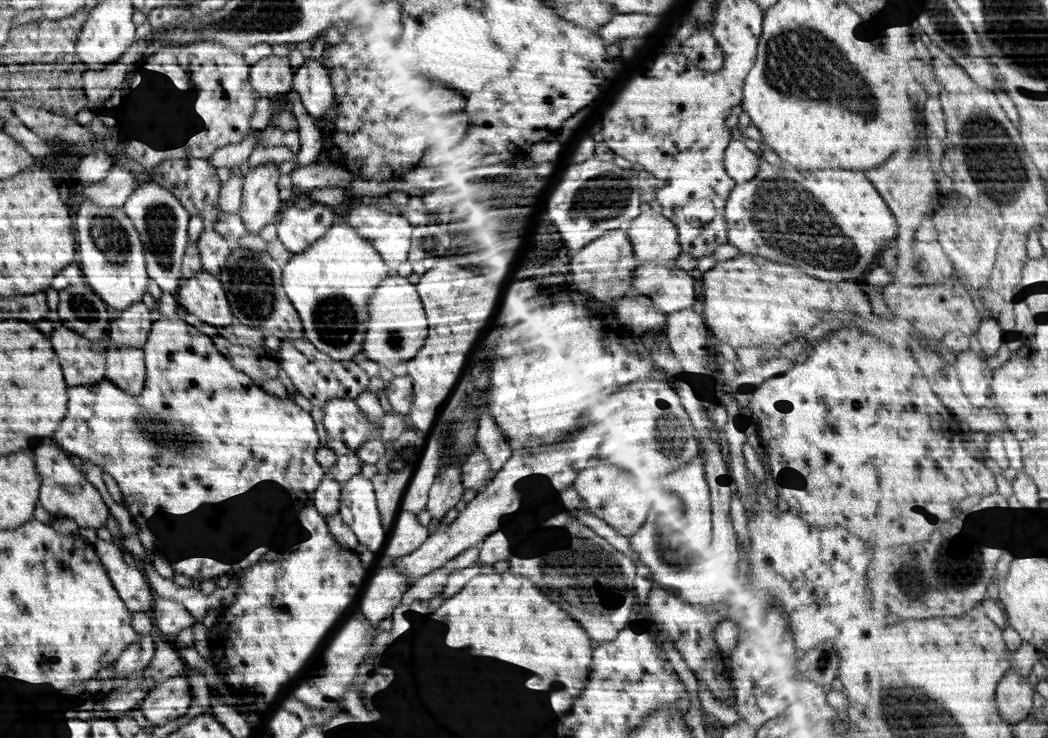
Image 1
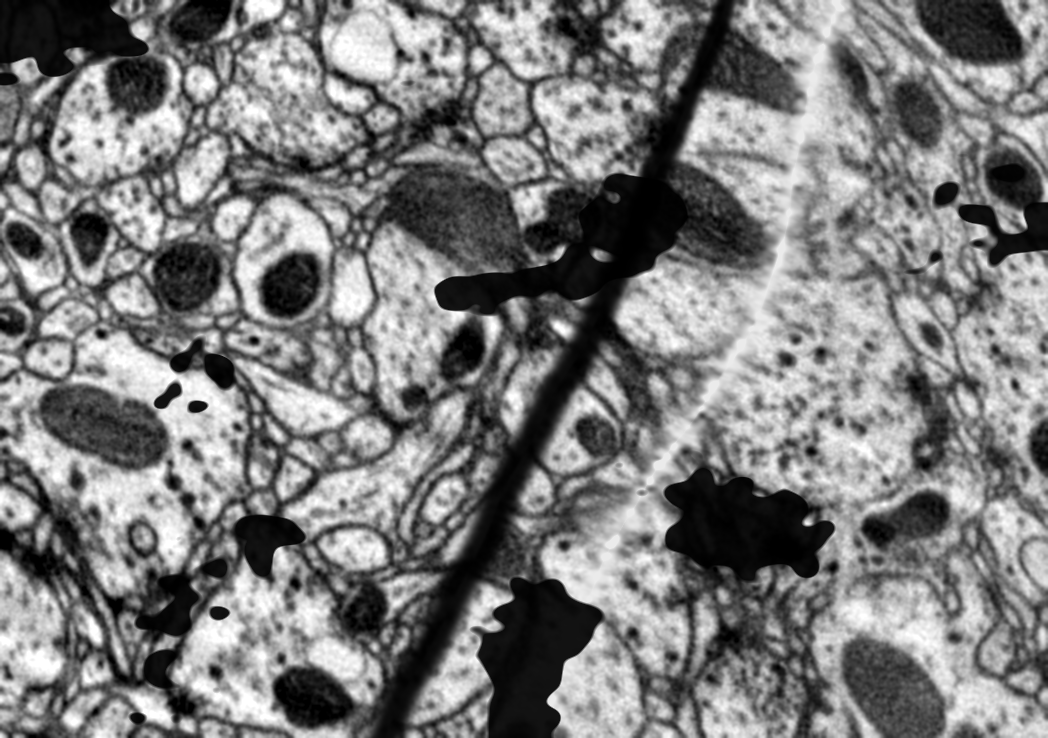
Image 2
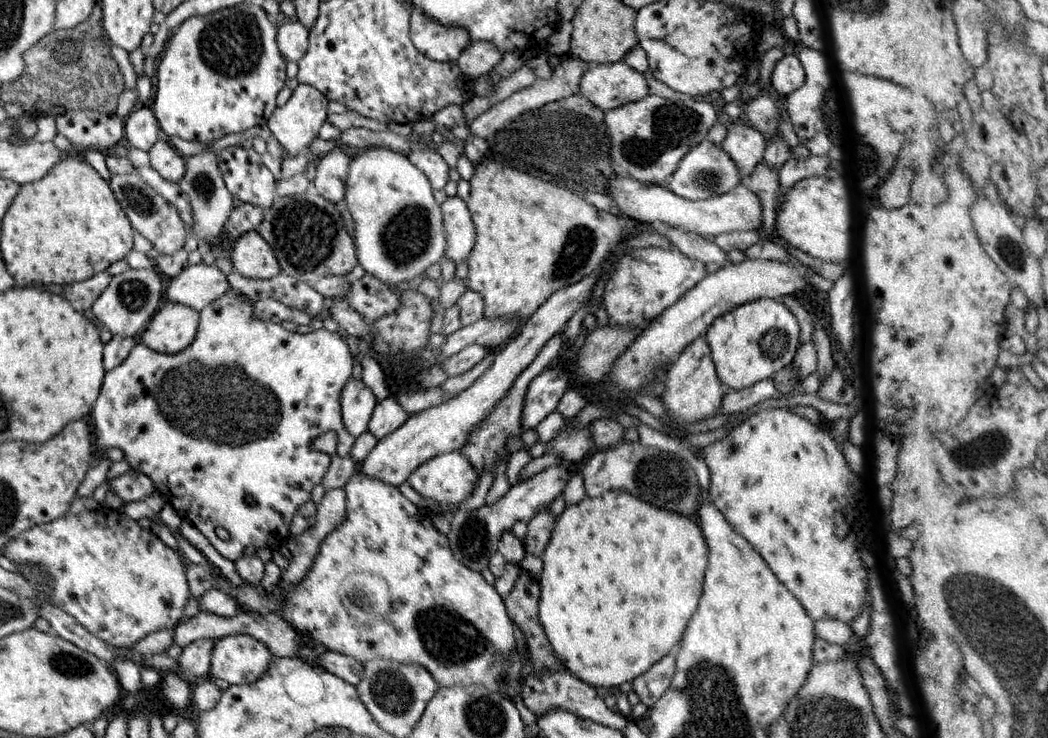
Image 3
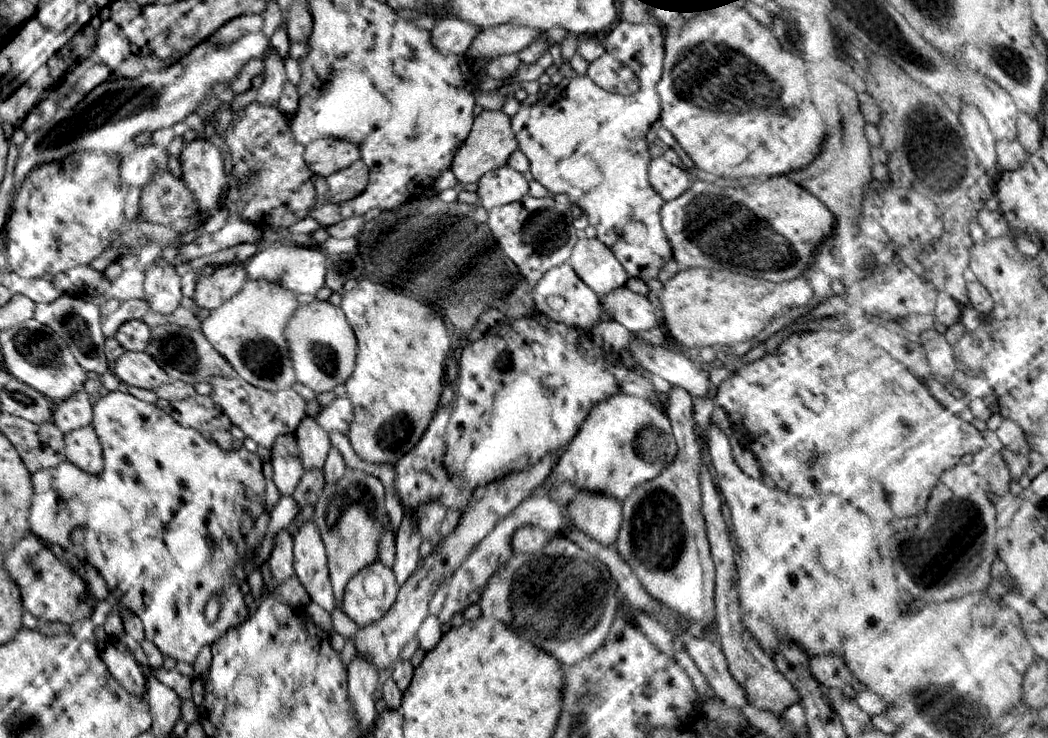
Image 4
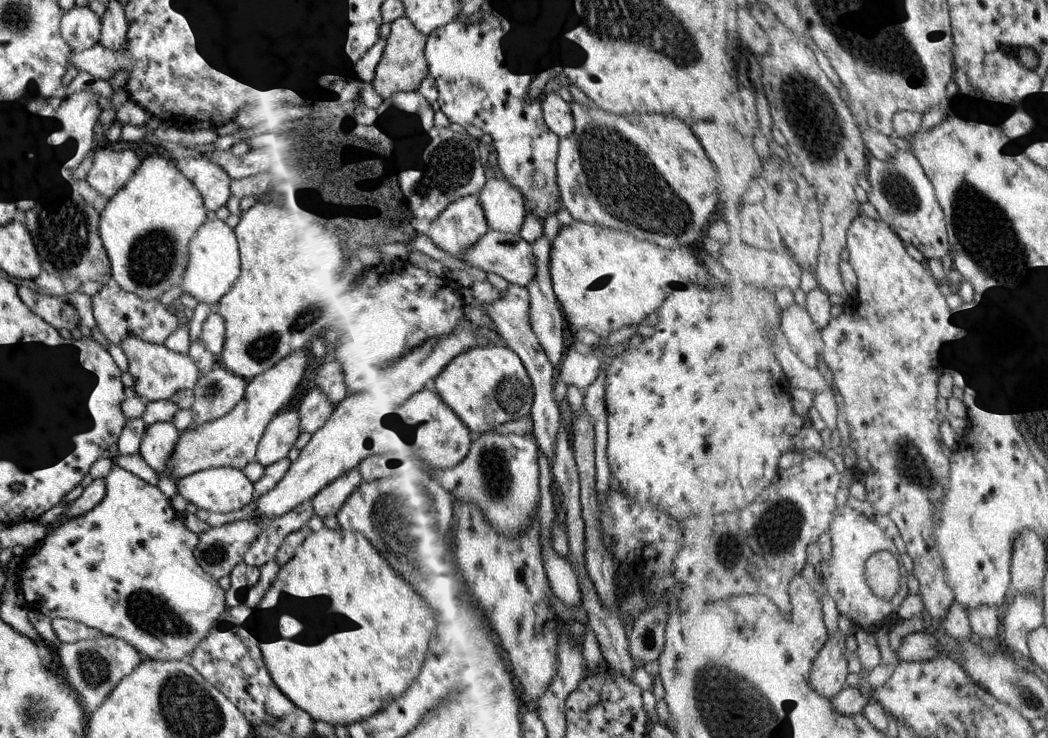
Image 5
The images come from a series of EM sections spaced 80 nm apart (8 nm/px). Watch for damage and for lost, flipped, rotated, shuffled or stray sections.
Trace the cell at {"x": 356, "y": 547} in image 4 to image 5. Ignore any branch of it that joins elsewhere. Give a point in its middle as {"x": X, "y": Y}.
{"x": 215, "y": 394}

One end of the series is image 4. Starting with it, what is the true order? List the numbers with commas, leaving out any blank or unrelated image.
4, 1, 5, 2, 3

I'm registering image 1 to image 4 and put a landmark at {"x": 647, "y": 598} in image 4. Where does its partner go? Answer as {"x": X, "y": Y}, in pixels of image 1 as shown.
{"x": 662, "y": 599}

